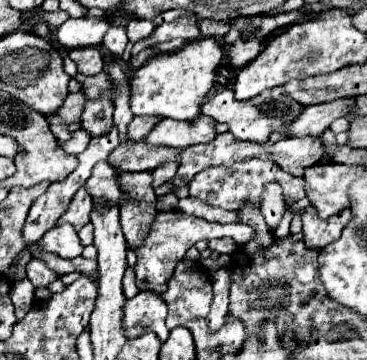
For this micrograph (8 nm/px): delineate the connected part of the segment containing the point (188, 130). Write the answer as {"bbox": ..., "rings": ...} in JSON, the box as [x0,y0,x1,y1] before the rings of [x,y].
{"bbox":[146,115,216,147],"rings":[[[200,115],[198,119],[186,123],[176,119],[162,119],[146,137],[150,145],[168,145],[168,147],[190,147],[196,143],[208,143],[216,135],[214,119]]]}

